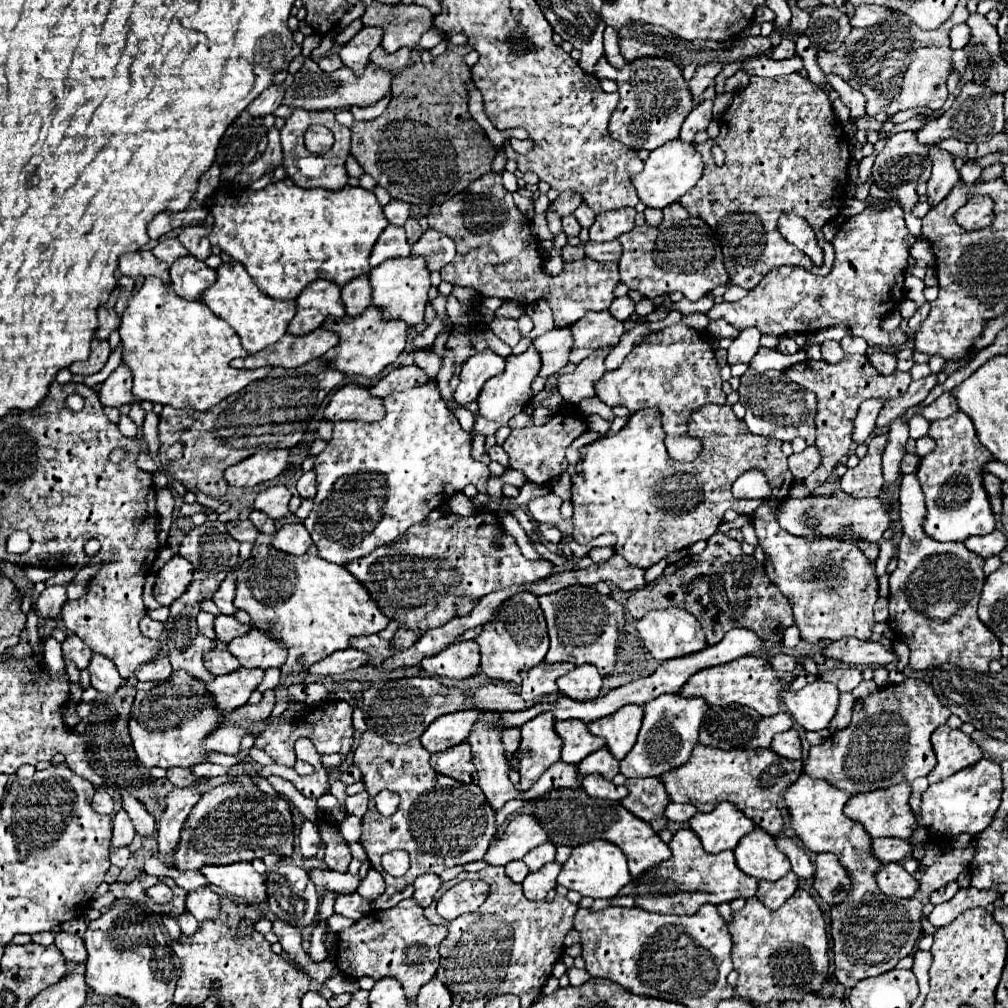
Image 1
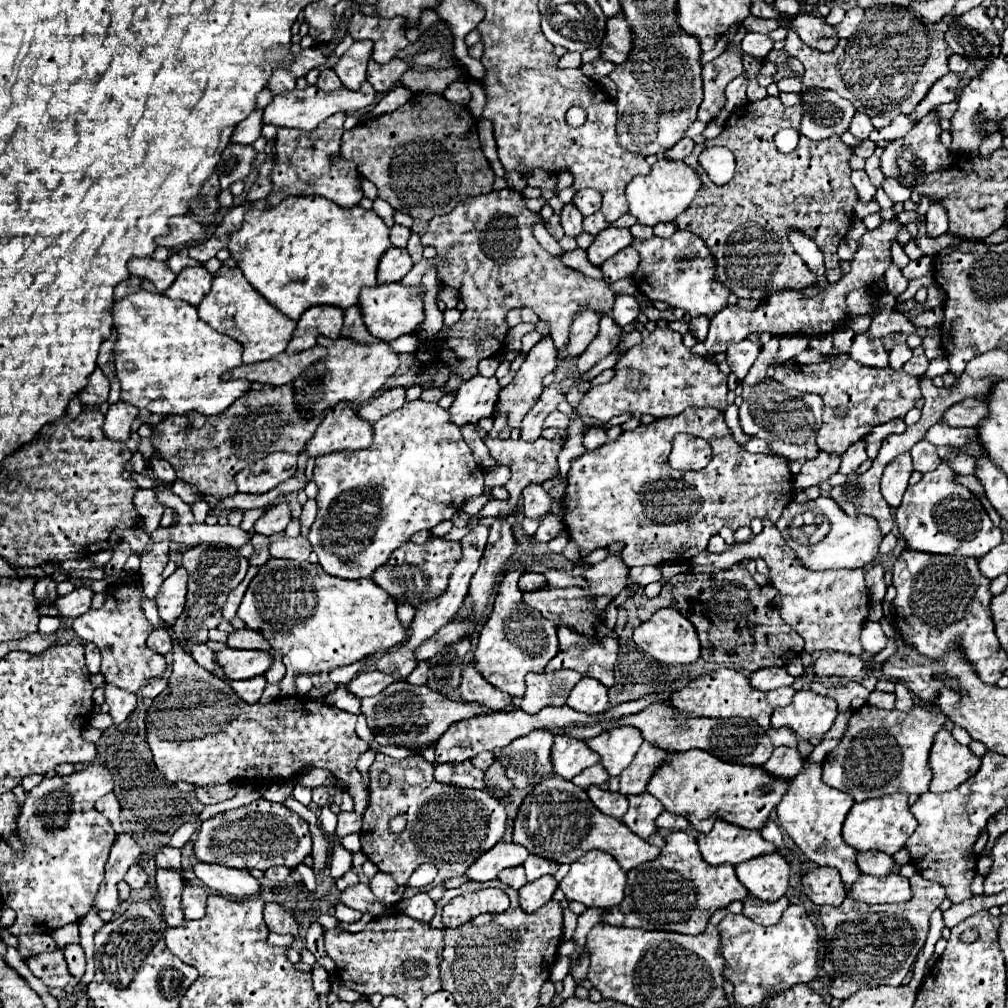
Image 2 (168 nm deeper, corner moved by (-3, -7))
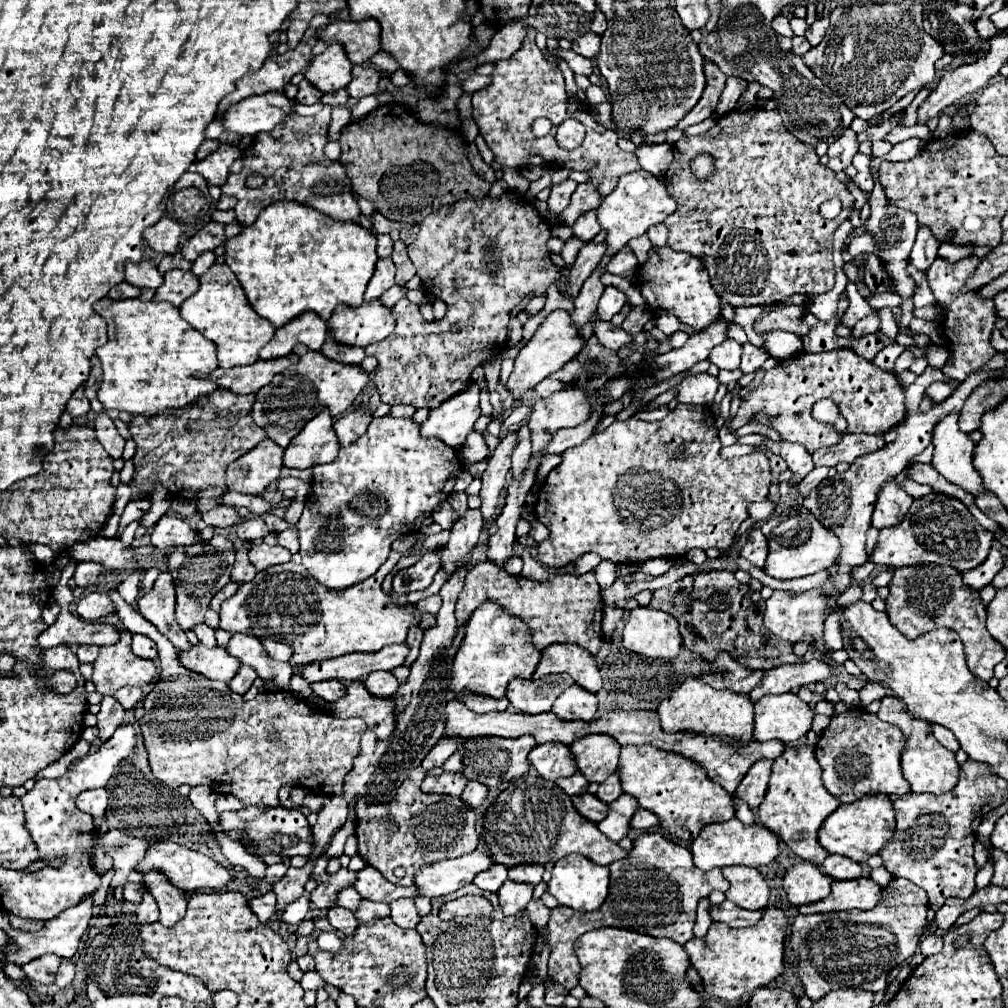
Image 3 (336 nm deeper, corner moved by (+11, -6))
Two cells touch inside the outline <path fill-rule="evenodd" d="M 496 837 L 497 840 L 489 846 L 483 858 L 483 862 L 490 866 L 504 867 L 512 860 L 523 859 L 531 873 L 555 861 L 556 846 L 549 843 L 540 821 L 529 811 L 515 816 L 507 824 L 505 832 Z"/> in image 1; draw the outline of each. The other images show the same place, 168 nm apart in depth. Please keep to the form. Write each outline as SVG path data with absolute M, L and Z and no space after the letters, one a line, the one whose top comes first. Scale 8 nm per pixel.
M529 811L515 816L507 824L505 832L496 837L497 840L489 846L483 858L483 862L490 866L504 867L512 860L521 860L529 850L548 841L548 835L541 827L540 821Z
M546 841L533 848L533 850L529 850L528 854L525 854L525 857L522 858L529 872L540 870L545 864L550 864L550 862L555 861L555 849L556 846L554 846L554 844Z

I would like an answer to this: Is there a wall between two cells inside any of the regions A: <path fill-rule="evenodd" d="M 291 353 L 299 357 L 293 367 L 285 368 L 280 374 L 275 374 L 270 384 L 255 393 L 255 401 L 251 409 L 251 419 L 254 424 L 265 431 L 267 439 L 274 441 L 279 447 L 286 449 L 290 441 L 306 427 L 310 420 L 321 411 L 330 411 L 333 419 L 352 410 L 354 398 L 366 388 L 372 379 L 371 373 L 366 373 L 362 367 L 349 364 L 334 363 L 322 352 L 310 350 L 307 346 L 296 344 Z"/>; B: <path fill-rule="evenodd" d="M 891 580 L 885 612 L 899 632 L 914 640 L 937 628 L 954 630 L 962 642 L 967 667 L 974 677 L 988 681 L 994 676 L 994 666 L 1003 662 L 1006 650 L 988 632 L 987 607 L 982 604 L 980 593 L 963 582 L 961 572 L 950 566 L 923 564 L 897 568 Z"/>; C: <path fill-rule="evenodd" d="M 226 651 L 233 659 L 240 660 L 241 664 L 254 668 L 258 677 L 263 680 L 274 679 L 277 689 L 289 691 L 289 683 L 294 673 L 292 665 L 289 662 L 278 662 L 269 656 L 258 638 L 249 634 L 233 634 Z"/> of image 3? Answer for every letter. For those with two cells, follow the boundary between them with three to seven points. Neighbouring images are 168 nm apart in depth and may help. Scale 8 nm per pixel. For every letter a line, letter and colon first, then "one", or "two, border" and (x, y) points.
A: one
B: one
C: one

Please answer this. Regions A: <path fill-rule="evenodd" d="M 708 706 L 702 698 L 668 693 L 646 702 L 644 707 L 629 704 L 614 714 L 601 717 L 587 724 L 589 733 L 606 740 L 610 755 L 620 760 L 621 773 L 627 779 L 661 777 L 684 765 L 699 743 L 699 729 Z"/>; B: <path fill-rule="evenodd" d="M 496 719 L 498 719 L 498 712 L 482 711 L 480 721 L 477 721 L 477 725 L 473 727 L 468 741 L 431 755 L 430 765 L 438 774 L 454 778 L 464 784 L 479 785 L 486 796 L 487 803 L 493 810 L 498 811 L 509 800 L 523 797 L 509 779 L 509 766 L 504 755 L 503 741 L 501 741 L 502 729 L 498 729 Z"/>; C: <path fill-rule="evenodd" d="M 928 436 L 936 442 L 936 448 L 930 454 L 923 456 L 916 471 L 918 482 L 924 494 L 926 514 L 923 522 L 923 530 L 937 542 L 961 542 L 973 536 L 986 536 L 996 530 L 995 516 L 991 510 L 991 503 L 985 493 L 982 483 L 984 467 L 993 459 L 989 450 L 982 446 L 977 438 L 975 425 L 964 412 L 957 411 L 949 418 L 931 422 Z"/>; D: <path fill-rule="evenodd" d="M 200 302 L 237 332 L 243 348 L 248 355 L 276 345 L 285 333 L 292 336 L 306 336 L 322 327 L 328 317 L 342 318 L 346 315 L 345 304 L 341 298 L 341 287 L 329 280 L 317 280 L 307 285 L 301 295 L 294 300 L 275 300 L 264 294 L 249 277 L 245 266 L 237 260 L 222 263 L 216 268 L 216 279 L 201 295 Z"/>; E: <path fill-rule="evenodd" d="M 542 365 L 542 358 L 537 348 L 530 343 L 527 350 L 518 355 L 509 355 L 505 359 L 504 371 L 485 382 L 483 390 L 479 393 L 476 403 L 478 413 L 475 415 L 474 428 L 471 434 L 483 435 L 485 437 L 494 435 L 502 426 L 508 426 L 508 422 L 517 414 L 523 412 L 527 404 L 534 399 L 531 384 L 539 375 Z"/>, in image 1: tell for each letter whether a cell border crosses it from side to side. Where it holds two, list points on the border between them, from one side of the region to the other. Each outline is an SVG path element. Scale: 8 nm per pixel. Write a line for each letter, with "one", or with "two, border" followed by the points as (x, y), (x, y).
A: two, border (644, 707), (636, 741), (620, 761)
B: two, border (468, 741), (472, 763), (477, 773), (478, 784)
C: one
D: two, border (296, 301), (295, 313), (287, 326), (287, 332)
E: one

